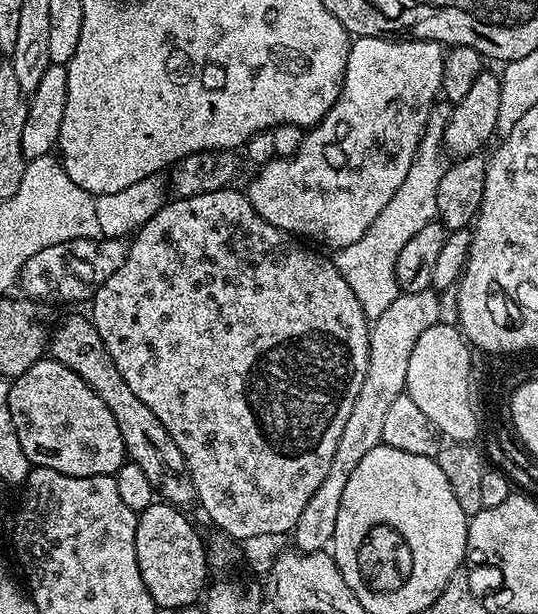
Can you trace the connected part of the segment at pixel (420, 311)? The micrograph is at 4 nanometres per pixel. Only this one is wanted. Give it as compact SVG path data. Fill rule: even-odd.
M432 290L411 293L398 293L395 301L379 318L372 320L369 329L369 364L367 377L363 381L363 389L359 389L359 397L355 397L355 405L351 409L351 417L347 417L347 425L343 425L343 437L339 437L339 445L335 449L335 457L331 457L331 469L327 469L327 477L315 489L311 501L307 501L307 509L299 517L297 526L291 532L298 551L325 551L332 544L335 533L335 521L339 517L339 501L343 501L343 489L347 489L347 480L355 473L359 461L367 457L367 453L378 450L382 446L383 424L386 414L395 397L406 394L407 365L411 361L411 349L415 349L415 341L431 329L431 325L442 322L441 303Z

